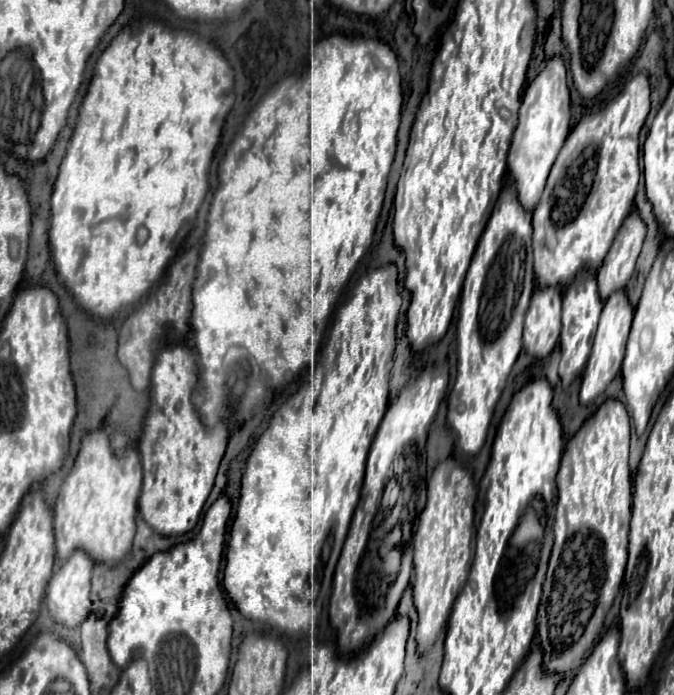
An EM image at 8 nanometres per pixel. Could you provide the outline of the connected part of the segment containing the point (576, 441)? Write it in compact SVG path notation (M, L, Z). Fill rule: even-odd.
M616 399L604 401L596 413L582 423L576 435L566 443L560 471L556 477L558 503L554 515L554 547L548 563L546 581L542 585L542 603L538 607L538 639L544 651L544 669L548 673L576 671L584 653L594 645L604 615L608 613L628 559L628 521L632 507L632 477L628 467L630 447L630 417L624 405Z

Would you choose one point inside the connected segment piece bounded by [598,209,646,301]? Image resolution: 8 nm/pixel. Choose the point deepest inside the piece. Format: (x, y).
(619, 264)

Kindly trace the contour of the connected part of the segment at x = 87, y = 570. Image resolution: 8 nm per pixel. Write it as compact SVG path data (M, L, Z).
M76 549L66 561L62 561L46 587L46 607L50 611L50 615L54 617L56 623L62 623L66 627L78 627L90 609L90 577L92 577L92 569L94 569L94 559L90 555L86 555L86 551Z

